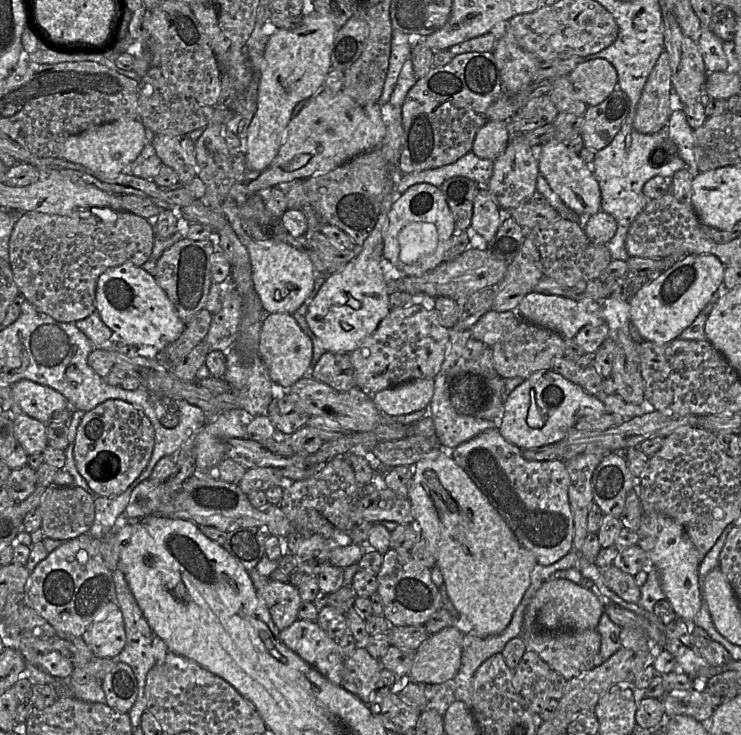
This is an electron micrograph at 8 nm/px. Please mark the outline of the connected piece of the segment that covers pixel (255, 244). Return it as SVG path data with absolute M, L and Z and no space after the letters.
M225 199L222 212L249 252L254 289L264 311L267 314L294 314L312 292L316 280L316 271L308 254L283 241L254 240L244 230L240 206L234 200Z

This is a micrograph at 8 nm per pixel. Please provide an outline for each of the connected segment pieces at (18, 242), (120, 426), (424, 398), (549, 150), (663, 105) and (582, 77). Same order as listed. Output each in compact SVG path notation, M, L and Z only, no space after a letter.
M28 211L15 223L11 232L9 264L25 300L59 322L75 323L96 311L96 287L100 275L124 263L141 267L150 259L154 241L154 230L149 221L128 211L120 212L114 223Z
M108 399L84 414L77 430L73 455L78 472L95 494L116 497L147 467L154 443L153 425L143 412L126 401Z
M415 379L387 388L372 395L386 415L406 415L427 408L434 394L434 379Z
M550 141L542 145L538 167L551 189L577 216L590 217L601 210L601 192L591 165L587 165L567 144Z
M666 50L653 67L642 90L633 121L634 128L643 134L662 130L673 111L670 110L671 68Z
M600 58L577 65L569 74L569 79L578 98L588 106L596 106L604 101L618 82L615 68Z

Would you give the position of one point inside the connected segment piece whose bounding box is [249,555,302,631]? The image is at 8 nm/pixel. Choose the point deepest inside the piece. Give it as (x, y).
(283, 601)

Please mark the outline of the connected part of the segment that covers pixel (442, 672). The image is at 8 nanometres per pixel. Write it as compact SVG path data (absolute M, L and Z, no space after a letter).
M455 626L430 635L415 652L409 680L422 685L453 681L461 667L463 639Z

